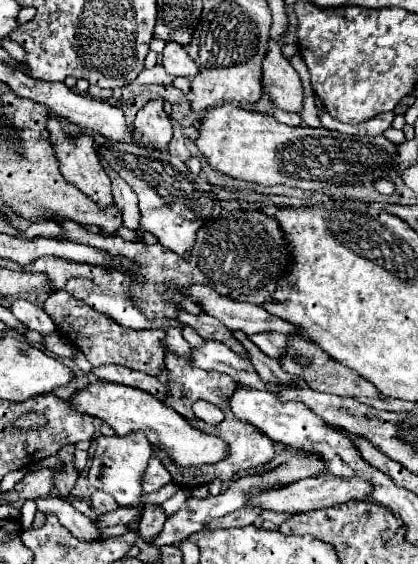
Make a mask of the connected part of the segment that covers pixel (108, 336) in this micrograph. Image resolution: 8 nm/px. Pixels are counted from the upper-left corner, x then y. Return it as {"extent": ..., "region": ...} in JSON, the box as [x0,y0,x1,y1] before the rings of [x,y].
{"extent":[45,289,167,375],"region":[[[63,289],[53,291],[49,295],[49,299],[45,301],[45,311],[55,321],[59,331],[65,337],[69,337],[85,353],[85,357],[91,361],[93,367],[117,363],[117,365],[125,365],[129,369],[149,373],[149,375],[159,375],[161,369],[165,369],[167,349],[163,345],[163,339],[165,339],[163,329],[161,331],[127,329],[127,327],[119,325],[117,321],[113,321],[111,317],[107,317],[105,313],[97,313],[93,307],[75,299],[71,293],[67,293]]]}

